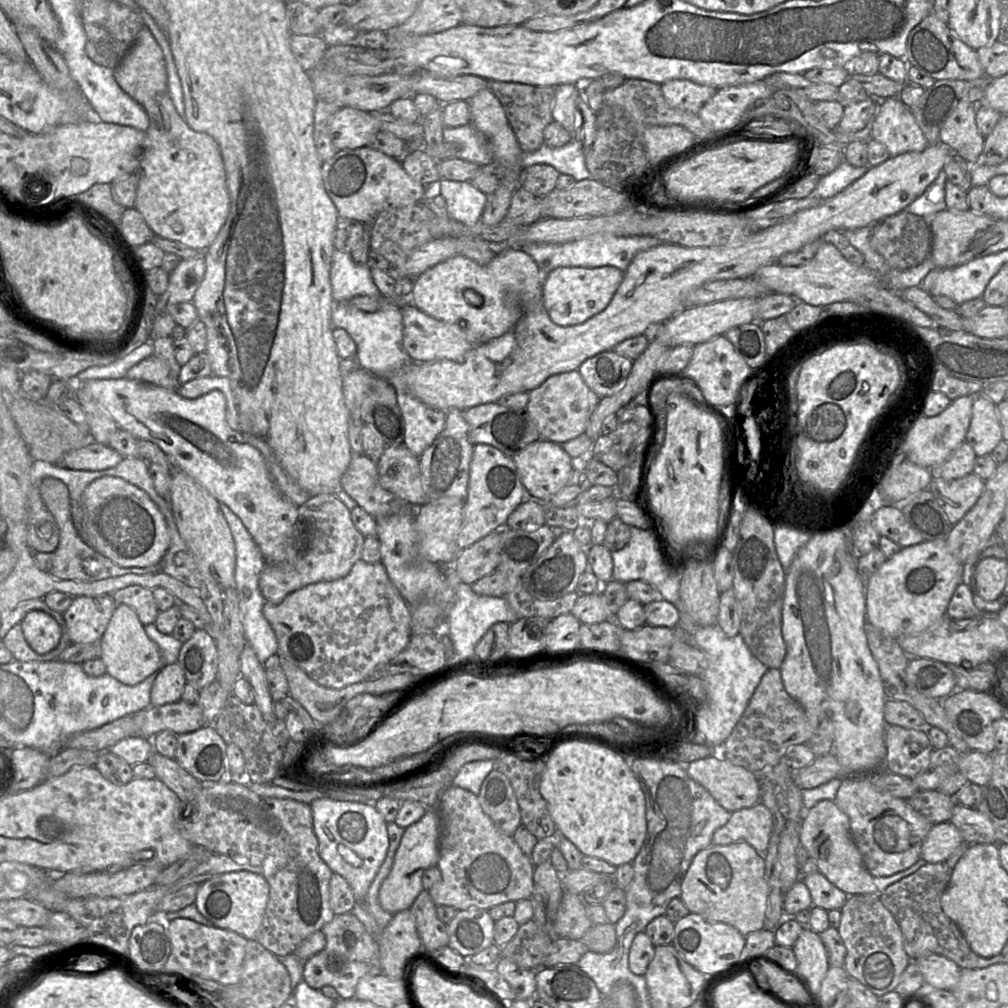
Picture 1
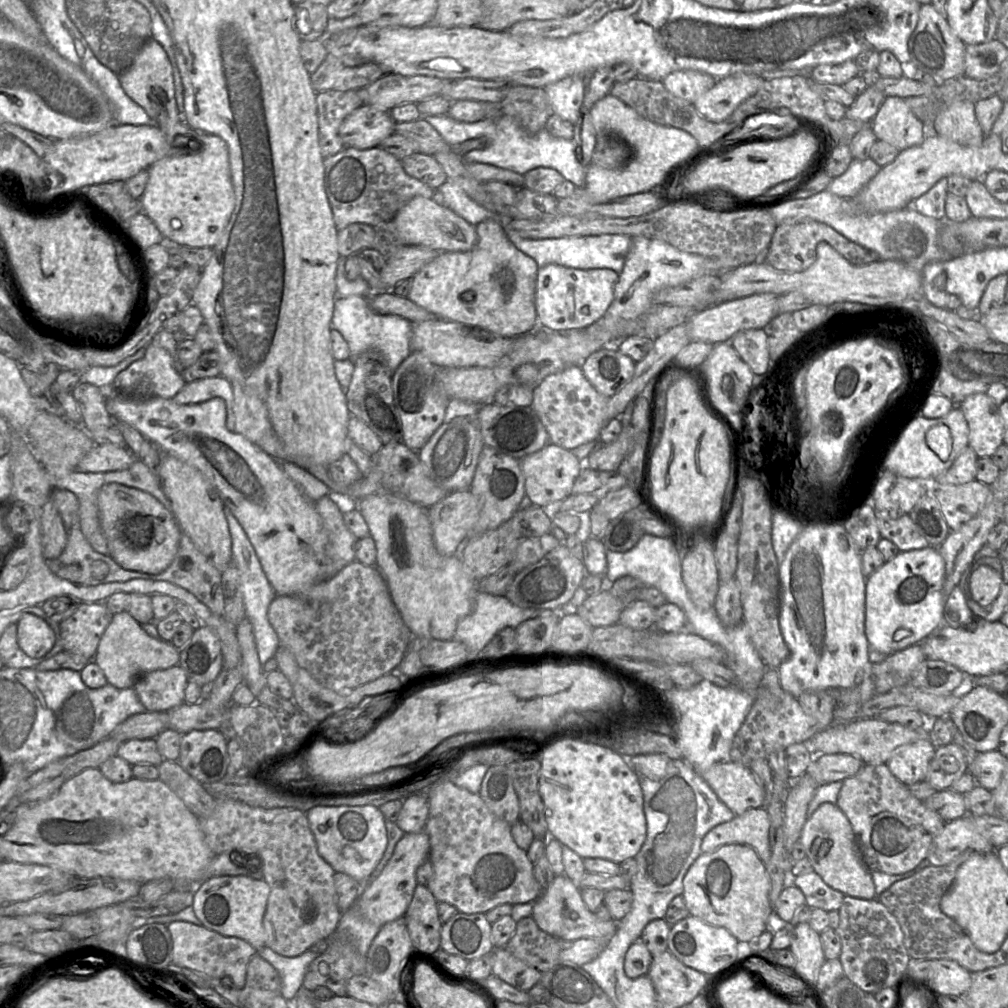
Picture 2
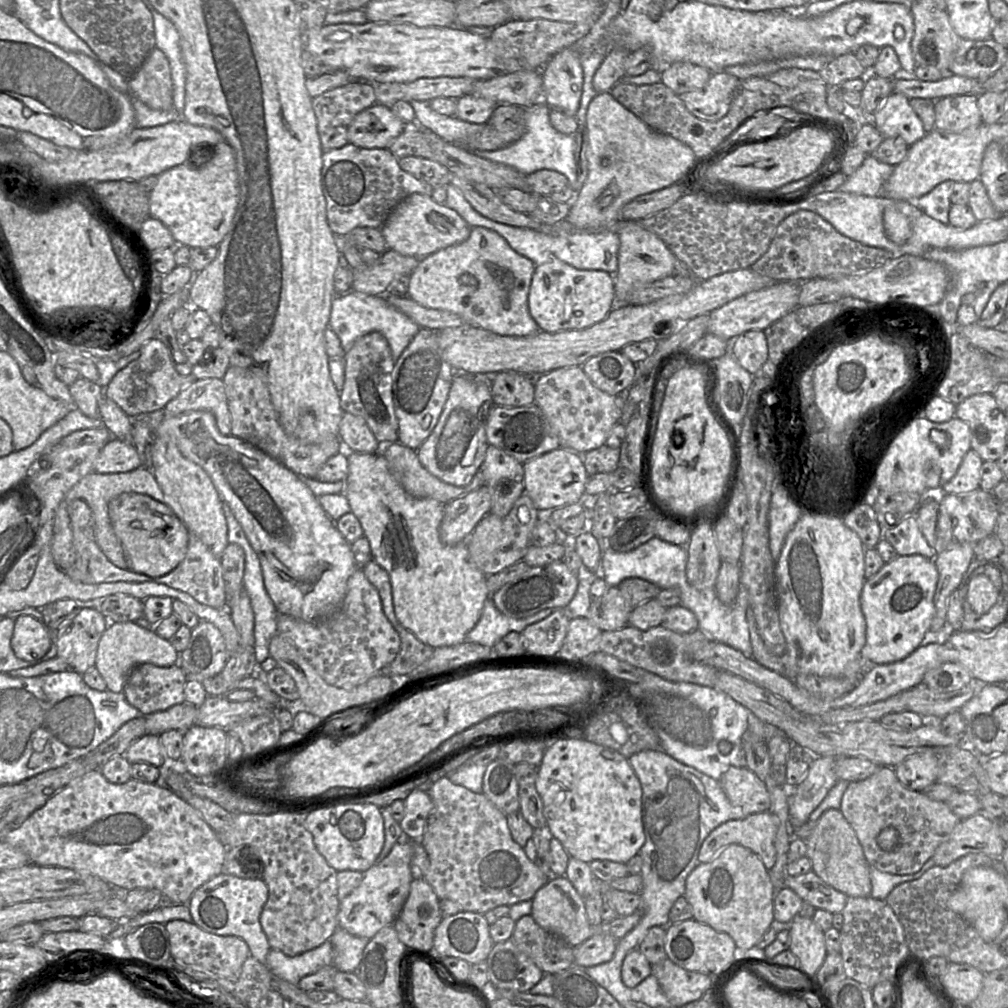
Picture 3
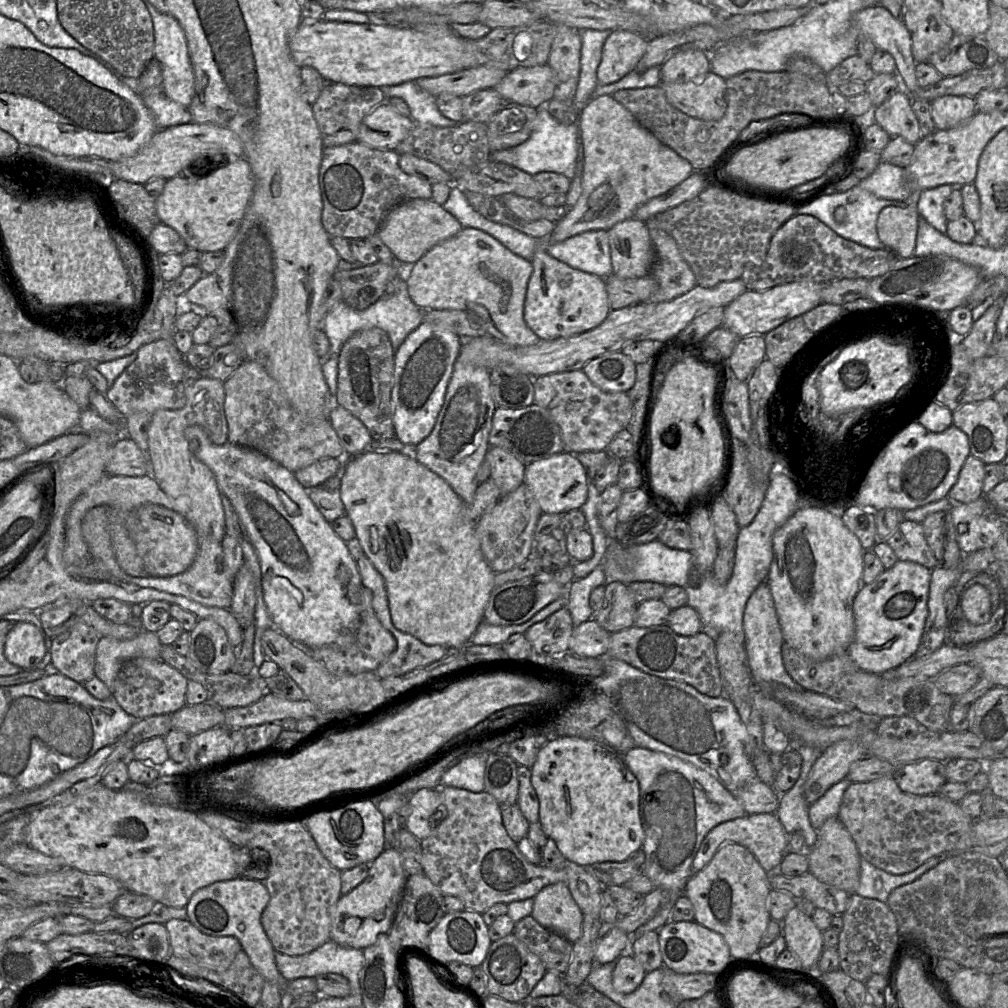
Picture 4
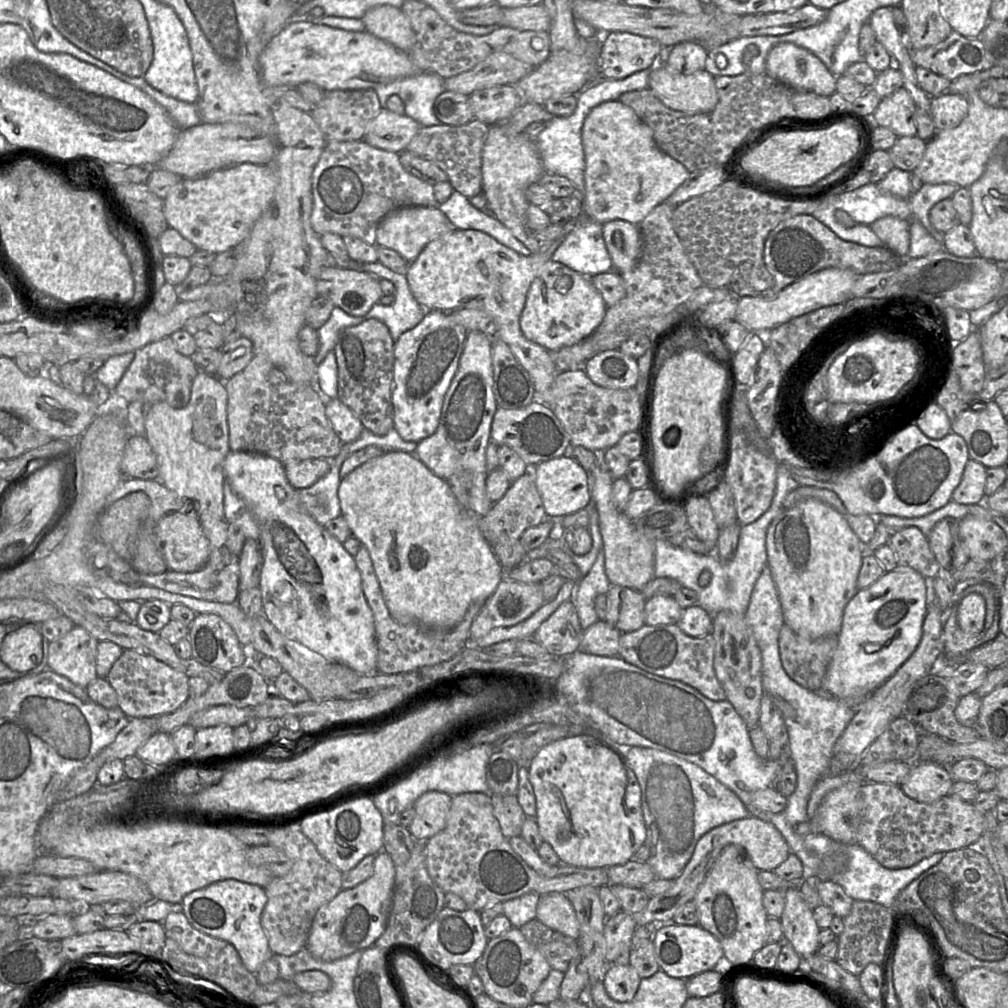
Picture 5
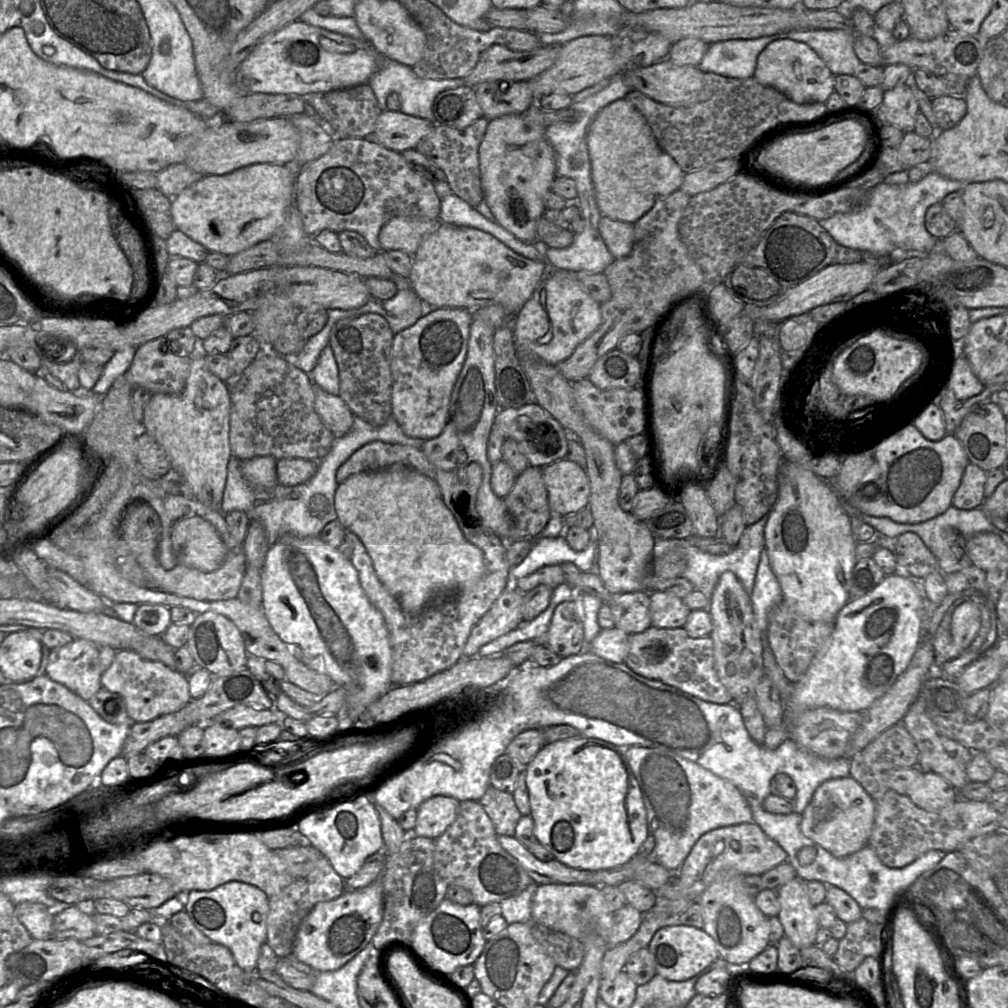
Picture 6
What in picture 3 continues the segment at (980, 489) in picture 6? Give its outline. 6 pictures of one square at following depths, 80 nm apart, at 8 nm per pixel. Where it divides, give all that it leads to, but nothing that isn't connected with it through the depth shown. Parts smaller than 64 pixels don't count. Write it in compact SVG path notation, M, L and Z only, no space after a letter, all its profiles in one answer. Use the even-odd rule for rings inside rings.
M970 449L953 478L942 486L942 491L947 494L959 494L980 488L982 463L979 455Z

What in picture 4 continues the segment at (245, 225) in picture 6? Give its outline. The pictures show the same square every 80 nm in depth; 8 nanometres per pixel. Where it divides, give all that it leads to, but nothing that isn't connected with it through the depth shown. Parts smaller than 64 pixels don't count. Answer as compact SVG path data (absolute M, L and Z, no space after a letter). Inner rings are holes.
M235 155L218 156L218 160L216 161L216 164L215 161L213 161L213 158L205 158L204 163L205 163L205 167L204 167L205 169L207 169L208 166L208 173L205 176L194 177L192 174L192 165L191 165L179 175L167 179L162 193L156 198L156 210L160 222L173 228L183 238L188 248L195 249L201 252L213 252L218 250L224 250L231 242L231 240L234 238L235 234L237 233L241 221L245 215L246 209L251 200L251 197L253 195L254 177L252 174L250 164L244 157L238 157Z

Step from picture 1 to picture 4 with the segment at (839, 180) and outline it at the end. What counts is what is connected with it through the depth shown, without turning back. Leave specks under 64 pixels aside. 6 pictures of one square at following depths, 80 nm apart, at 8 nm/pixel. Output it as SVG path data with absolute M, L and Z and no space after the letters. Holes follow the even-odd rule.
M885 161L859 186L883 199L905 201L909 196L906 169Z

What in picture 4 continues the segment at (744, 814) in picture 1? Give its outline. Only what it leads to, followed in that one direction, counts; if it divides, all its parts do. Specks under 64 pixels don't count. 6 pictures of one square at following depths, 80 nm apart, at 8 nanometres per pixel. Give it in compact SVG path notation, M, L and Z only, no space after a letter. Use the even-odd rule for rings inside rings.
M775 813L746 814L743 817L723 822L705 836L692 863L692 874L705 868L719 848L726 843L737 843L749 849L762 868L768 873L778 867L788 851L788 834Z

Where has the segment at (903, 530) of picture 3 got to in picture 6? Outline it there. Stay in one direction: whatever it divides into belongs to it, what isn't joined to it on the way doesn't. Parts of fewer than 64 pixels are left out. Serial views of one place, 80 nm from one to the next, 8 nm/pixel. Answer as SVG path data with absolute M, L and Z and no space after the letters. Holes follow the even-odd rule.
M903 533L891 543L897 560L897 574L919 579L938 569L936 557L917 534Z

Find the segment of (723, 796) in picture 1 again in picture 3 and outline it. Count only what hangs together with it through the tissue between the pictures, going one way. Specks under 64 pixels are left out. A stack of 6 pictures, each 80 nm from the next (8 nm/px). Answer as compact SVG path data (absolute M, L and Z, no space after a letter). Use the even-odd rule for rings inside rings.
M732 766L722 775L718 781L730 803L734 807L739 808L744 817L770 810L770 794L764 781L759 779L757 775L748 767Z

